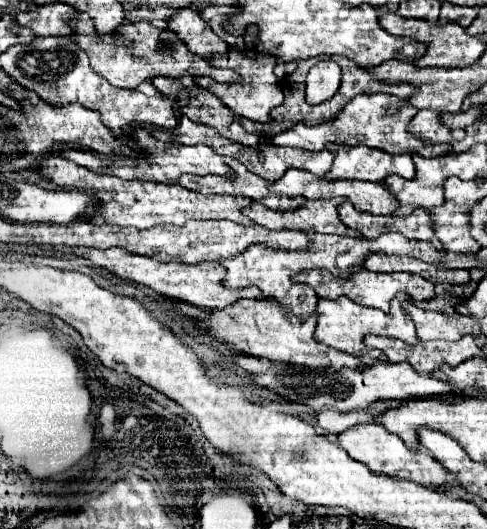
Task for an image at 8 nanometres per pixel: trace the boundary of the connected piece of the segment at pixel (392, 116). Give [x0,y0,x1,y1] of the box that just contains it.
[272,93,452,157]

